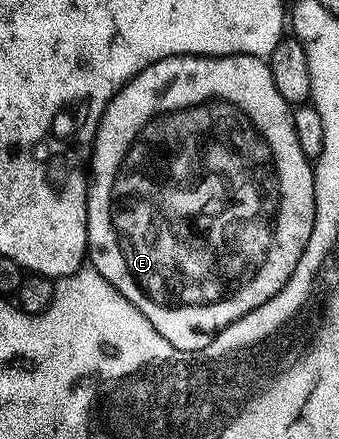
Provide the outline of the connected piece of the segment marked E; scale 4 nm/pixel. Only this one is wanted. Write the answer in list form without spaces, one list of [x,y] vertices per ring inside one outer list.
[[[173,55],[164,61],[156,61],[152,65],[148,65],[148,69],[144,69],[139,75],[132,77],[120,88],[116,93],[116,97],[112,97],[112,101],[102,114],[102,120],[94,138],[92,158],[88,164],[86,208],[88,209],[88,241],[86,246],[88,248],[89,266],[98,271],[100,277],[104,277],[104,281],[108,281],[143,318],[147,319],[152,325],[152,329],[156,333],[160,333],[160,337],[164,337],[164,341],[168,341],[168,345],[172,345],[176,349],[181,351],[199,351],[204,349],[204,345],[208,345],[213,341],[215,335],[222,328],[227,327],[232,321],[244,317],[244,313],[252,313],[252,309],[264,305],[264,301],[276,297],[276,293],[280,293],[280,289],[284,289],[288,277],[292,277],[292,273],[304,253],[304,245],[308,245],[308,237],[312,237],[312,225],[314,224],[314,214],[316,213],[316,197],[314,196],[314,168],[311,160],[306,158],[304,149],[300,149],[300,141],[296,141],[294,113],[291,104],[286,103],[284,97],[280,97],[279,91],[276,90],[276,85],[272,82],[272,69],[269,62],[257,55],[219,55],[217,57],[209,55]]]

